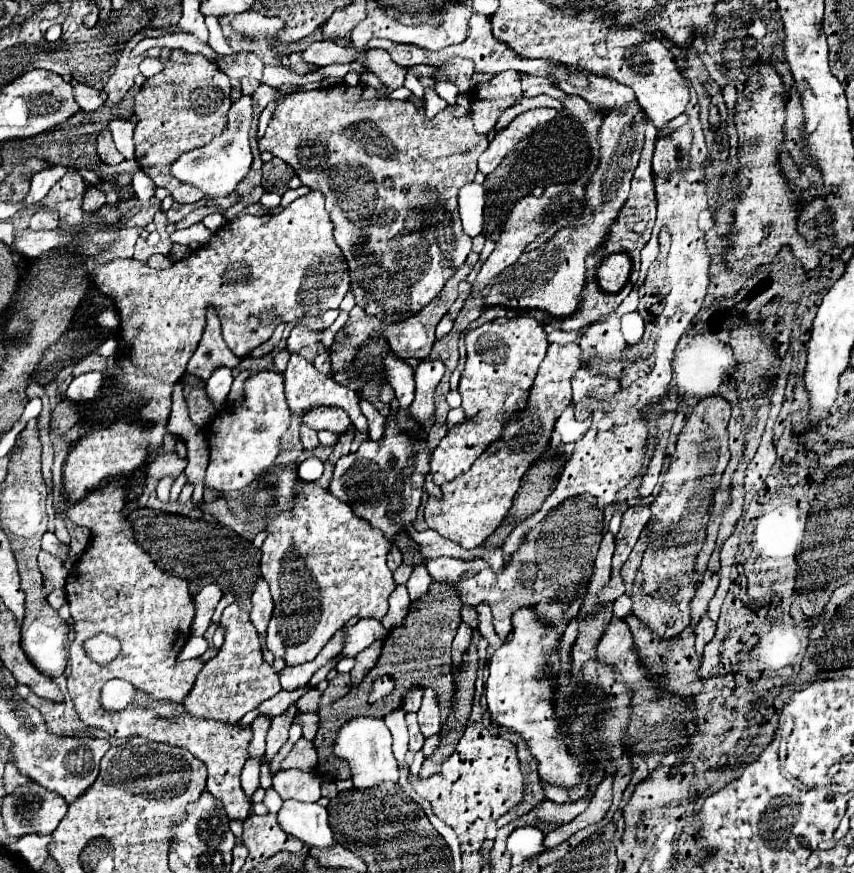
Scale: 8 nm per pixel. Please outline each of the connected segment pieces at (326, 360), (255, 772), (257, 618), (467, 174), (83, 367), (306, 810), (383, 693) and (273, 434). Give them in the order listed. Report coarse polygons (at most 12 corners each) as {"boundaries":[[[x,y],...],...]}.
{"boundaries":[[[331,352],[318,354],[313,364],[323,374],[331,370]],[[248,760],[242,768],[242,788],[252,796],[260,788],[262,760]],[[260,578],[252,592],[252,624],[260,634],[272,618],[272,594]],[[366,84],[296,92],[262,152],[326,196],[356,304],[464,266],[488,134]],[[86,356],[74,366],[72,375],[98,370],[106,374],[106,358]],[[286,800],[286,834],[320,850],[336,846],[320,804]],[[390,676],[376,678],[370,690],[370,704],[384,700],[394,690]],[[276,372],[208,428],[206,484],[242,490],[266,474],[290,426]]]}

